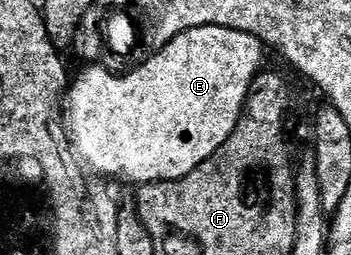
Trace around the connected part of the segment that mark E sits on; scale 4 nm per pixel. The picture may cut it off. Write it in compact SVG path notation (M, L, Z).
M203 26L182 32L176 39L170 40L160 50L155 51L145 62L125 73L115 74L101 64L88 64L88 67L77 78L75 75L71 79L66 91L66 109L62 114L63 121L66 123L66 133L75 153L85 163L88 161L100 173L97 175L113 174L116 178L124 177L128 182L140 182L139 184L172 182L175 178L194 172L194 168L198 168L207 158L214 156L214 152L218 152L218 148L222 148L222 144L226 144L226 140L234 132L241 114L244 113L244 105L248 102L248 96L252 93L252 83L256 81L257 74L261 73L263 66L260 65L264 62L264 53L266 53L264 43L255 38L253 34L247 34L229 26Z

